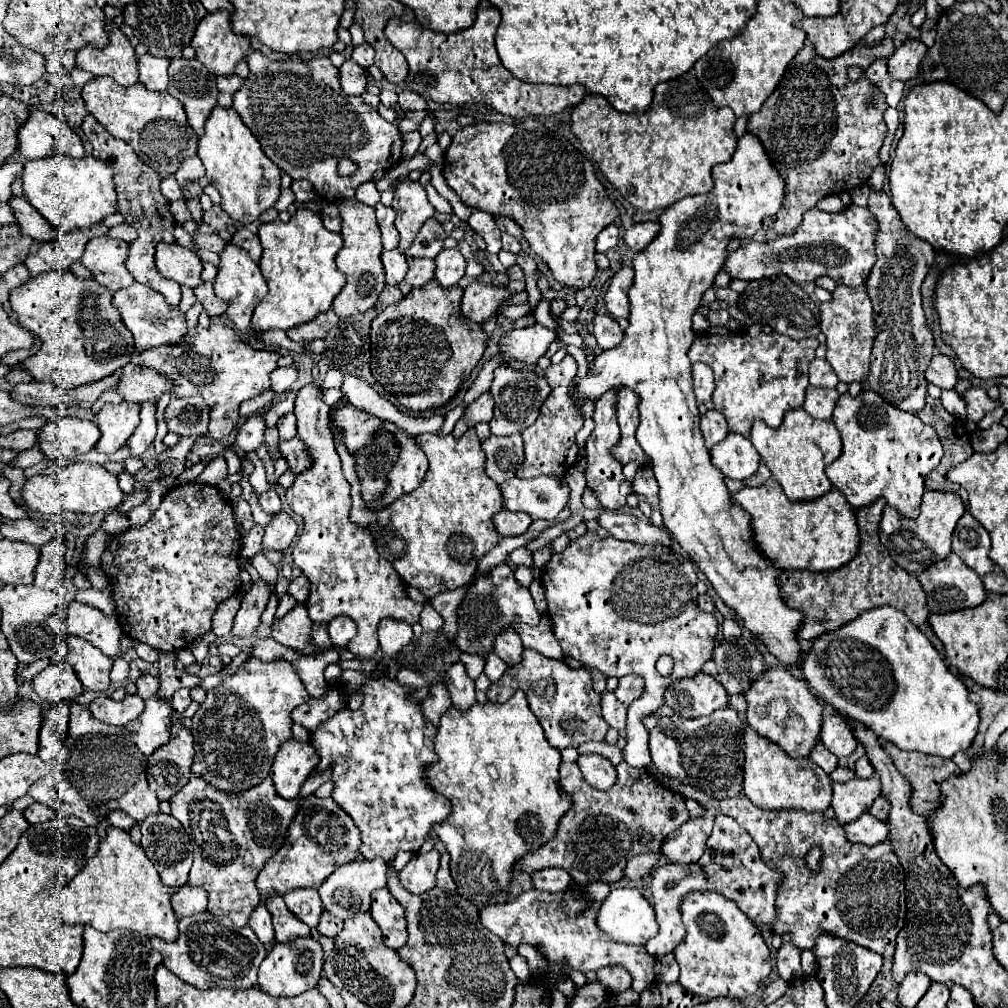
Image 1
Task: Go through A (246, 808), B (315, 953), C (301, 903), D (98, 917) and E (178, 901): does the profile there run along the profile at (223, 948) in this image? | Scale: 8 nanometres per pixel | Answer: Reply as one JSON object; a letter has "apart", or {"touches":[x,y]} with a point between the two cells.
{"A":{"touches":[228,918]},"B":{"touches":[260,964]},"C":"apart","D":{"touches":[168,940]},"E":{"touches":[192,914]}}

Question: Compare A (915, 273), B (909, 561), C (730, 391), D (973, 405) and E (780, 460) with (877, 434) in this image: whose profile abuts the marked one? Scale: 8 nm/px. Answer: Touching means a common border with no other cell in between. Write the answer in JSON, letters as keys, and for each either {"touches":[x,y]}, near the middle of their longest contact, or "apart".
{"A":{"touches":[889,402]},"B":{"touches":[903,514]},"C":"apart","D":"apart","E":{"touches":[837,456]}}

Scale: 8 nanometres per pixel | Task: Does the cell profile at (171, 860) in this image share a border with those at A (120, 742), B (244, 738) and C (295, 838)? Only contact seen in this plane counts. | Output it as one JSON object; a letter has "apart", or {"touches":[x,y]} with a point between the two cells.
{"A":{"touches":[149,814]},"B":"apart","C":"apart"}

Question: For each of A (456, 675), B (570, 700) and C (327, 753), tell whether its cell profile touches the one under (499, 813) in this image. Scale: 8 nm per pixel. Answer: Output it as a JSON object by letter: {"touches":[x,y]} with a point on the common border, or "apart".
{"A":{"touches":[463,709]},"B":{"touches":[532,712]},"C":{"touches":[431,785]}}

